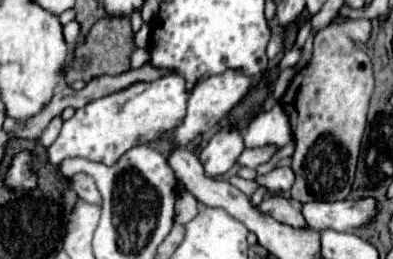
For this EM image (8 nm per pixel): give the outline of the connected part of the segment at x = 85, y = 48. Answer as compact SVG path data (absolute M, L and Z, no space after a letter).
M118 17L118 19L100 19L98 23L92 25L90 33L86 35L84 43L76 47L72 61L64 69L64 79L68 85L74 81L90 81L100 75L118 75L130 69L130 53L132 53L132 29L130 29L130 19L128 17Z

